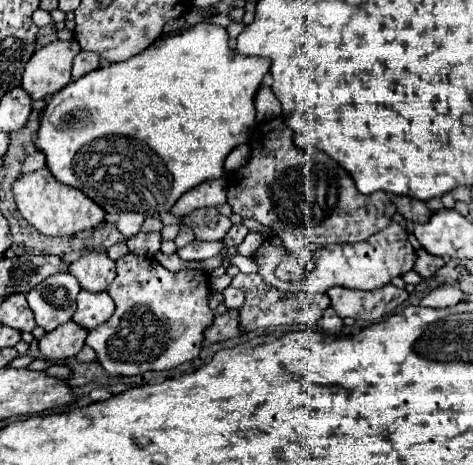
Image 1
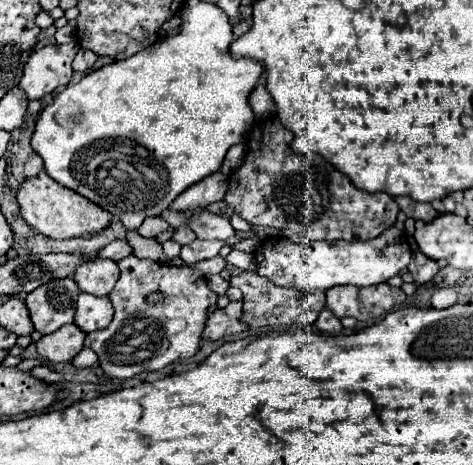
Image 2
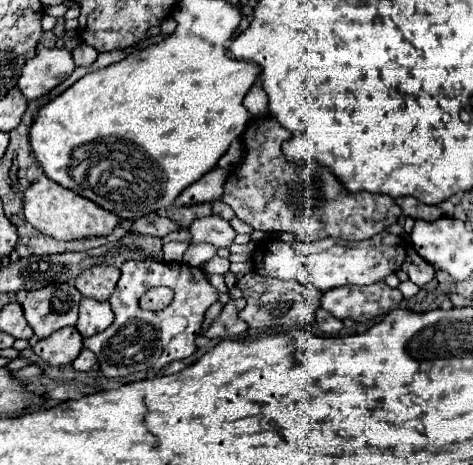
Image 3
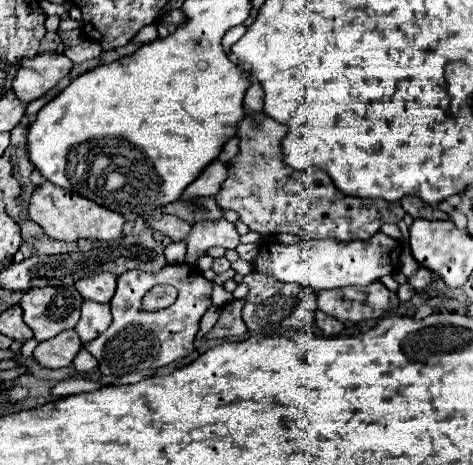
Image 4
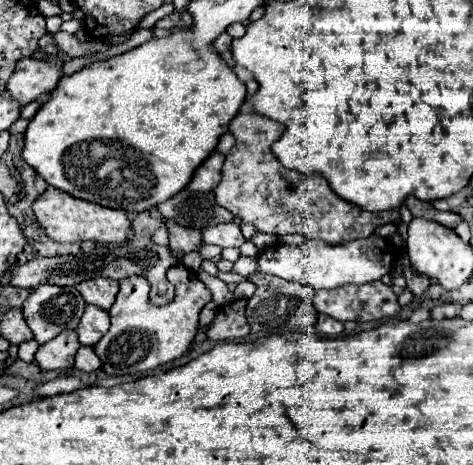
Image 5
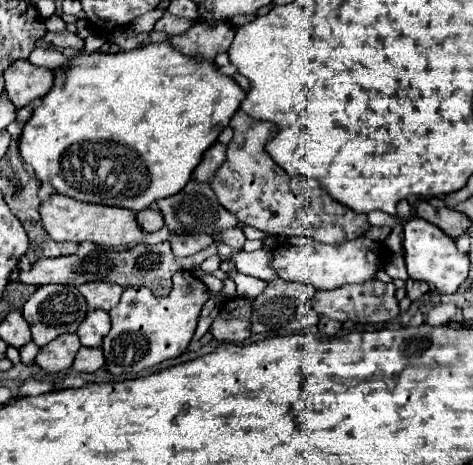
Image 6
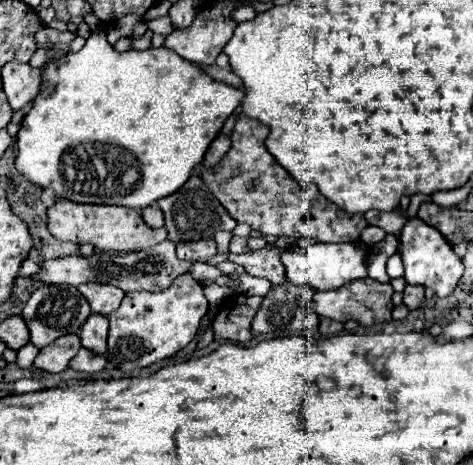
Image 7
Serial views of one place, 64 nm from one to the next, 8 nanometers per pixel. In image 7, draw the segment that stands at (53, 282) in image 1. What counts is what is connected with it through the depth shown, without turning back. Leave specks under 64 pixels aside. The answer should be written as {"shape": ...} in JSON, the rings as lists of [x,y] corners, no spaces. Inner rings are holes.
{"shape":[[[42,286],[36,292],[32,292],[30,300],[26,302],[22,310],[22,318],[30,328],[30,342],[36,348],[44,348],[50,342],[58,340],[64,334],[80,334],[80,326],[86,322],[86,318],[92,314],[86,298],[78,292],[74,286]]]}

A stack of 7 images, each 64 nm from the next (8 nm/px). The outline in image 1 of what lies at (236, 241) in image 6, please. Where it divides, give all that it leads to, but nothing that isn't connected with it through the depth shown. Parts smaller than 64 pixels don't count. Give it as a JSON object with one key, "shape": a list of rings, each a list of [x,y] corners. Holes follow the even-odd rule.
{"shape":[[[200,208],[182,218],[182,224],[194,230],[198,240],[222,240],[232,222],[228,216],[222,216],[216,208]]]}

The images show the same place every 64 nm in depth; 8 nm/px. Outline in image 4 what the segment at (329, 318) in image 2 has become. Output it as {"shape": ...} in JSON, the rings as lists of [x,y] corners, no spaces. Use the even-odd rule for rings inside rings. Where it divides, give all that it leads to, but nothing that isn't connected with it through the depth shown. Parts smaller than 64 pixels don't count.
{"shape":[[[320,310],[316,312],[316,324],[318,324],[318,328],[320,328],[326,336],[338,336],[340,330],[344,328],[340,320],[336,320],[334,316],[328,316],[328,314],[320,312]]]}

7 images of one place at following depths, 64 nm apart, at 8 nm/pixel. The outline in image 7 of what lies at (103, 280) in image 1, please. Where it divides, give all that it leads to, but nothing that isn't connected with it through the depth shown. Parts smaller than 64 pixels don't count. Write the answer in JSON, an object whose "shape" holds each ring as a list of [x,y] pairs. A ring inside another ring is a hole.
{"shape":[[[80,284],[78,290],[88,300],[92,312],[104,316],[112,314],[122,304],[124,298],[124,292],[110,284]]]}

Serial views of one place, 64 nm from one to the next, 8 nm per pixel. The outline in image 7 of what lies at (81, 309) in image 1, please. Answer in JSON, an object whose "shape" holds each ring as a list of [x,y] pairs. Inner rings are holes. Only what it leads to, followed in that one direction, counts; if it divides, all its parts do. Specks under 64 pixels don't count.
{"shape":[[[90,314],[80,330],[82,346],[90,352],[98,352],[100,356],[106,354],[106,338],[108,338],[108,318],[100,314]]]}

